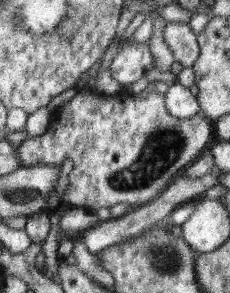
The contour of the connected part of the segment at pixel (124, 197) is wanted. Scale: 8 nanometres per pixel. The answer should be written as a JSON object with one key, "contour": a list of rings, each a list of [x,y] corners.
{"contour":[[[78,93],[68,105],[64,105],[62,109],[54,109],[54,113],[50,113],[50,125],[48,125],[48,131],[40,137],[26,137],[26,141],[22,145],[16,147],[16,153],[20,155],[22,159],[22,167],[30,167],[30,165],[50,165],[50,167],[56,167],[60,169],[62,167],[62,161],[64,159],[72,159],[74,163],[74,169],[70,171],[68,175],[68,185],[66,185],[66,195],[62,199],[62,203],[66,205],[74,205],[74,207],[82,207],[82,209],[90,209],[90,211],[98,211],[98,209],[110,209],[114,205],[128,205],[128,207],[138,207],[138,205],[146,205],[150,203],[150,199],[158,193],[158,191],[164,191],[168,187],[168,181],[174,177],[174,173],[184,167],[184,165],[190,165],[202,151],[202,145],[206,145],[206,141],[210,139],[210,119],[206,119],[204,115],[196,115],[196,117],[190,117],[190,119],[174,119],[172,115],[168,115],[168,109],[166,109],[166,103],[164,103],[164,97],[166,95],[158,95],[158,93],[144,93],[144,95],[132,95],[132,97],[104,97],[104,95],[82,95]]]}

